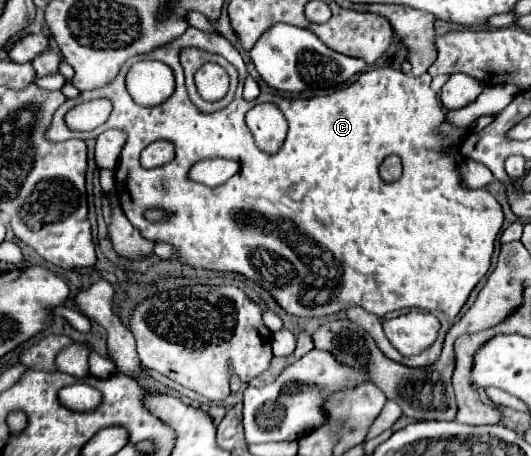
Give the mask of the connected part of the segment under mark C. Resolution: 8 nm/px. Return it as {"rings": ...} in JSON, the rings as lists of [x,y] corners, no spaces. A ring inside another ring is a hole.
{"rings":[[[188,26],[188,30],[180,36],[180,38],[174,38],[172,42],[164,44],[164,46],[158,46],[154,48],[152,52],[146,52],[146,54],[140,54],[140,56],[134,56],[130,60],[126,60],[118,72],[118,76],[102,86],[102,88],[96,88],[96,90],[88,90],[80,92],[80,96],[72,99],[67,99],[54,114],[52,118],[52,124],[46,128],[46,140],[48,142],[64,142],[64,140],[70,140],[70,138],[80,138],[80,140],[88,140],[88,138],[96,138],[98,134],[102,134],[104,130],[110,130],[110,128],[116,128],[116,130],[122,130],[126,134],[126,144],[124,144],[124,150],[122,150],[122,158],[114,170],[114,178],[116,178],[116,194],[118,194],[118,200],[120,200],[120,208],[124,210],[126,218],[140,230],[140,234],[158,244],[158,242],[164,242],[164,244],[170,244],[174,248],[174,256],[178,258],[180,264],[188,266],[188,268],[204,268],[204,270],[214,270],[214,272],[238,272],[242,276],[246,276],[248,280],[256,282],[258,286],[262,286],[278,304],[280,308],[290,314],[290,316],[300,316],[300,318],[326,318],[326,316],[332,316],[332,314],[338,314],[340,310],[344,308],[350,308],[350,306],[362,306],[364,310],[372,312],[372,314],[386,314],[386,312],[392,312],[392,310],[400,310],[400,308],[420,308],[420,310],[440,310],[446,314],[448,322],[452,322],[456,316],[458,316],[458,310],[466,304],[470,292],[474,290],[474,286],[484,278],[484,274],[488,272],[490,268],[490,258],[492,258],[492,252],[494,252],[494,242],[496,242],[496,236],[502,228],[502,222],[504,222],[504,212],[502,212],[502,206],[498,204],[498,200],[486,190],[466,190],[460,186],[460,180],[458,180],[458,166],[454,162],[454,156],[452,156],[452,148],[454,144],[440,134],[440,126],[444,124],[446,120],[446,114],[442,112],[442,104],[436,96],[436,92],[430,88],[430,82],[432,82],[432,76],[426,72],[418,78],[410,76],[410,74],[402,74],[400,70],[394,70],[394,68],[372,68],[368,72],[362,72],[358,76],[358,80],[350,86],[345,86],[328,94],[328,96],[312,96],[312,98],[284,98],[284,96],[278,96],[278,94],[264,94],[264,96],[258,96],[258,100],[254,102],[246,102],[242,98],[242,80],[246,76],[246,66],[244,66],[244,60],[240,56],[240,52],[218,32],[202,32],[194,26]],[[184,46],[196,46],[196,48],[202,48],[212,54],[220,54],[224,56],[226,60],[230,60],[230,64],[234,64],[238,70],[240,70],[240,84],[238,84],[238,90],[236,90],[236,96],[234,100],[214,112],[214,114],[204,114],[200,112],[188,98],[186,94],[186,88],[184,88],[184,70],[178,62],[178,52],[180,48]],[[138,60],[160,60],[164,64],[168,64],[172,70],[174,70],[174,76],[178,78],[178,92],[174,92],[174,96],[170,100],[166,100],[162,106],[156,106],[156,108],[144,108],[144,106],[138,106],[126,92],[126,86],[124,86],[124,76],[128,72],[128,68],[138,62]],[[100,96],[106,96],[114,102],[114,110],[108,118],[106,124],[98,126],[96,130],[90,130],[90,132],[74,132],[70,130],[66,124],[64,124],[64,114],[68,110],[72,109],[79,103],[84,101],[92,100],[92,98],[100,98]],[[256,102],[274,102],[282,114],[286,116],[288,120],[288,136],[282,144],[282,148],[276,152],[276,154],[266,154],[264,150],[260,150],[254,142],[254,136],[250,132],[250,128],[246,126],[244,122],[244,116],[246,112],[256,104]],[[158,138],[172,138],[172,142],[176,144],[176,160],[172,160],[170,164],[166,166],[160,166],[160,168],[142,168],[140,166],[140,152],[152,144],[154,140]],[[388,154],[398,154],[400,158],[404,158],[404,174],[400,180],[392,182],[392,184],[384,184],[378,176],[378,166],[382,164],[382,160],[388,156]],[[210,156],[226,156],[230,160],[238,160],[240,162],[240,172],[236,176],[232,176],[226,184],[218,186],[218,188],[206,188],[202,184],[194,184],[188,180],[188,170],[194,162],[198,160],[204,160],[204,158],[210,158]],[[146,208],[164,208],[172,214],[172,218],[168,222],[160,222],[160,224],[152,224],[152,222],[146,222],[144,220],[144,210]]]}

